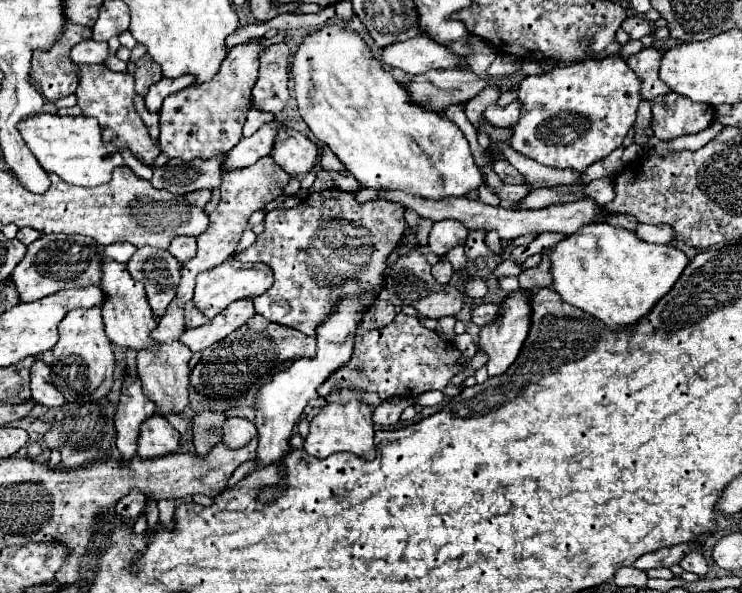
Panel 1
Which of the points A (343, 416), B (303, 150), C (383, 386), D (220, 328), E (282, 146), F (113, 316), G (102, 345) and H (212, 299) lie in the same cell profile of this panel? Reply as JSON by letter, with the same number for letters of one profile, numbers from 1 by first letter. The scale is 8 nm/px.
{"A":1,"B":2,"C":3,"D":4,"E":2,"F":5,"G":6,"H":7}

